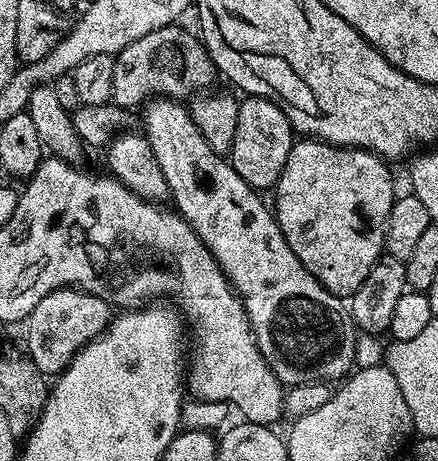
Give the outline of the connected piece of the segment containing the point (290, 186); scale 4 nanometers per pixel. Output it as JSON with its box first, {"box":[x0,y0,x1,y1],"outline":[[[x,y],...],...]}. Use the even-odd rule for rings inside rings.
{"box":[274,136,398,295],"outline":[[[308,136],[303,140],[293,141],[292,151],[286,160],[286,168],[282,172],[280,179],[276,182],[274,187],[274,195],[276,194],[276,206],[274,202],[276,222],[282,228],[286,240],[294,252],[294,256],[298,256],[298,260],[302,260],[304,267],[320,281],[320,285],[328,291],[329,295],[352,295],[353,292],[360,287],[362,280],[366,280],[366,276],[370,276],[370,268],[374,268],[376,261],[385,253],[384,241],[386,240],[386,234],[388,232],[388,221],[390,220],[392,206],[396,203],[398,191],[396,191],[395,184],[392,183],[392,174],[388,171],[388,166],[384,161],[385,159],[381,157],[381,155],[369,149],[334,146],[331,142],[321,142]]]}

